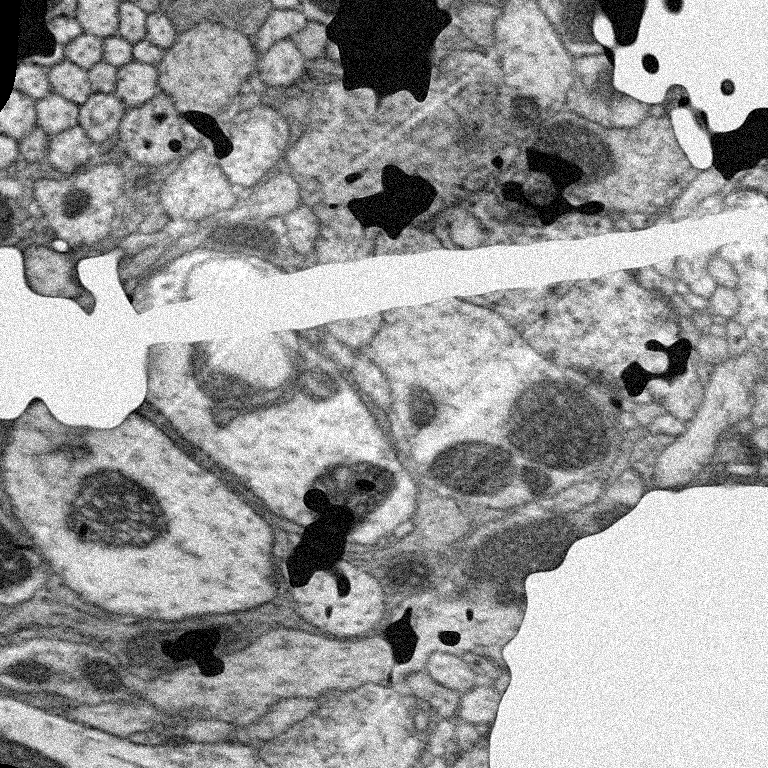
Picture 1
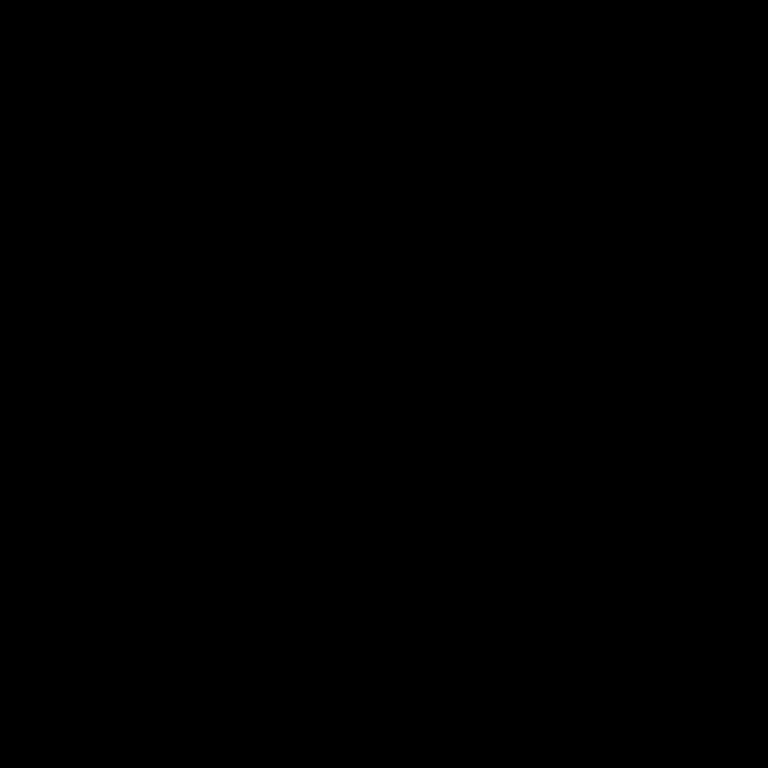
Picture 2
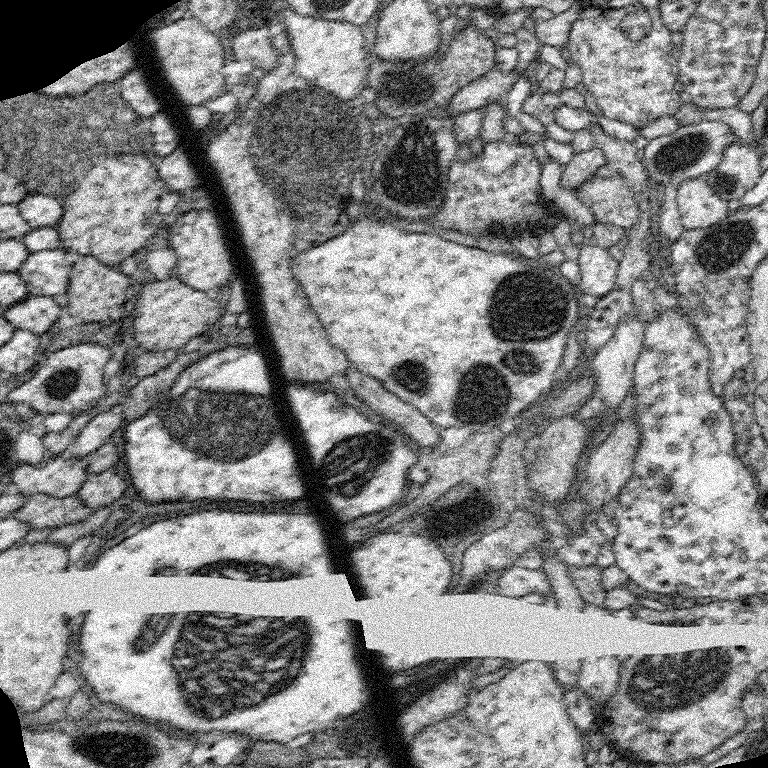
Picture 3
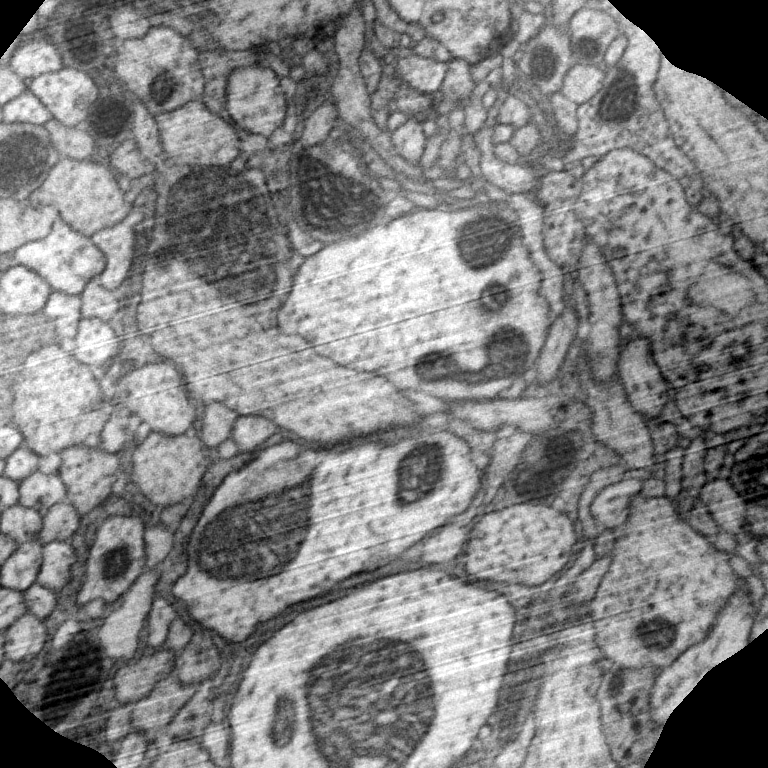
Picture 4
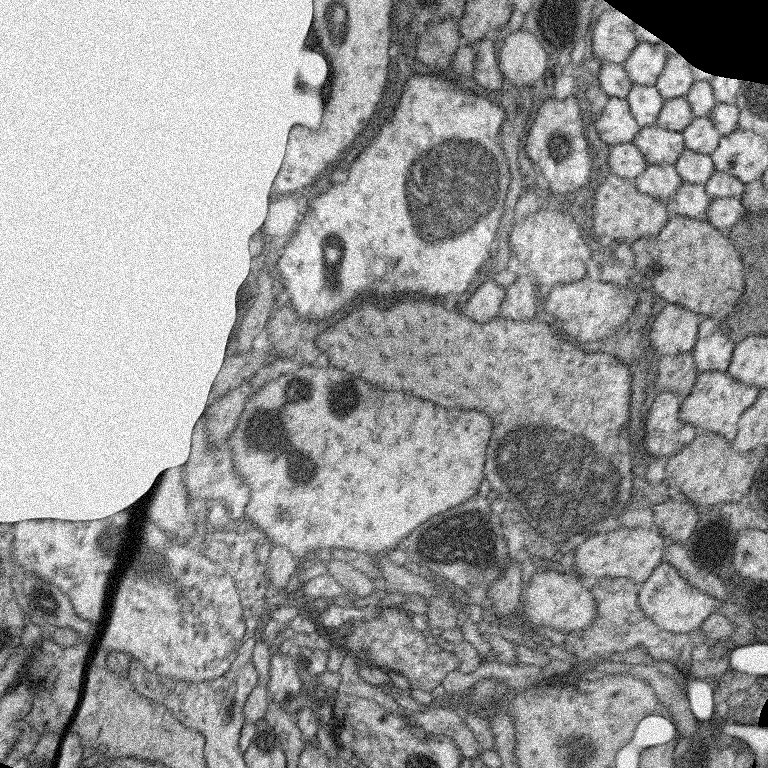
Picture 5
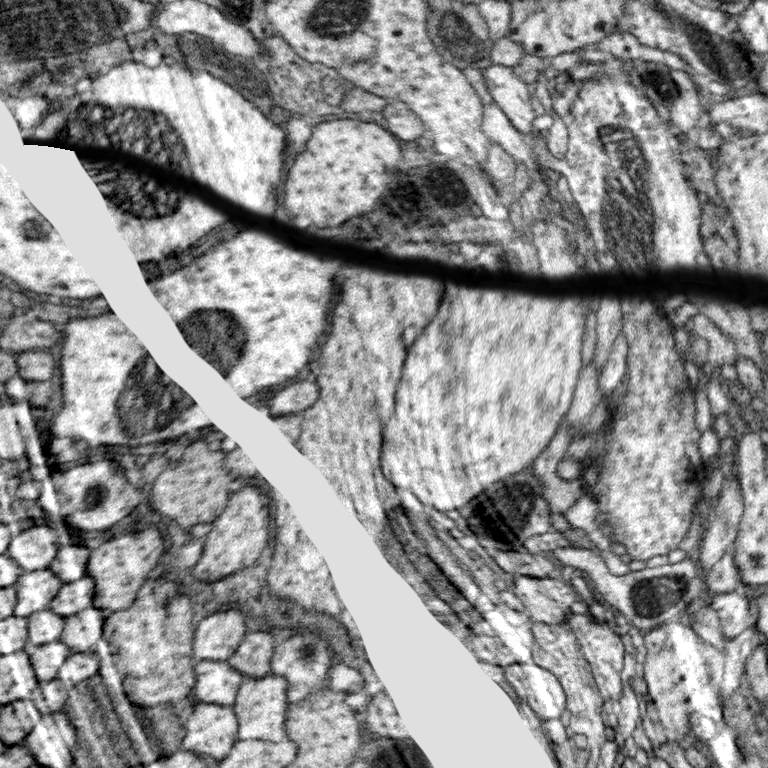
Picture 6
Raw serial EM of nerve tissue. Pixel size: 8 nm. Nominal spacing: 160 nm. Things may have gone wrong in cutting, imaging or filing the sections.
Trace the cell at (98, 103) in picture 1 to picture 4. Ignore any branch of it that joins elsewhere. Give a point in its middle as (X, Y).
(61, 520)

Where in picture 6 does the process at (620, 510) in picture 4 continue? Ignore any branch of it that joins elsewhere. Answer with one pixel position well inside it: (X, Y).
(401, 122)

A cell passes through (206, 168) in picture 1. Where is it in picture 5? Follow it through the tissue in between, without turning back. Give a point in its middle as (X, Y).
(550, 246)

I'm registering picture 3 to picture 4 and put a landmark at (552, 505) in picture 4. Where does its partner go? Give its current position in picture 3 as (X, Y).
(439, 555)

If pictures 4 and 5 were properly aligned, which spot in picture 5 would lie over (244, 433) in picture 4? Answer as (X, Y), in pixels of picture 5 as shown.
(499, 305)

